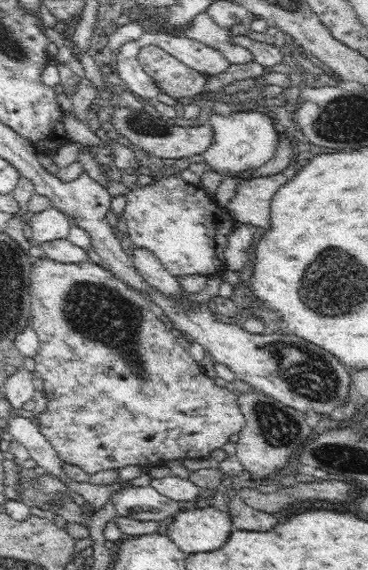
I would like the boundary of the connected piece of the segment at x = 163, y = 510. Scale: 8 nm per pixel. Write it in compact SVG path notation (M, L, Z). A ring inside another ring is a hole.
M152 485L123 486L113 491L109 500L116 508L118 517L126 517L140 522L160 522L180 510L180 501L160 494Z

